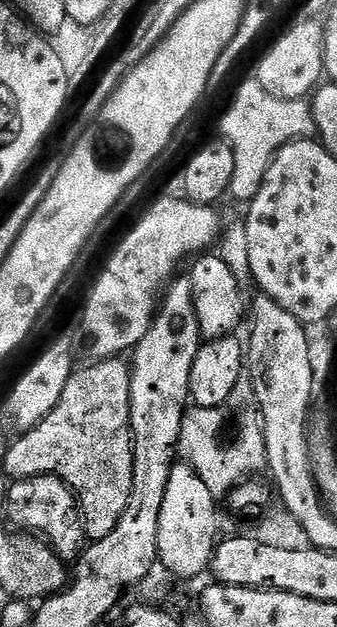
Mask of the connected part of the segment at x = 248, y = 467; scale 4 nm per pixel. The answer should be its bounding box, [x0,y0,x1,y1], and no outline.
[179,408,266,499]

